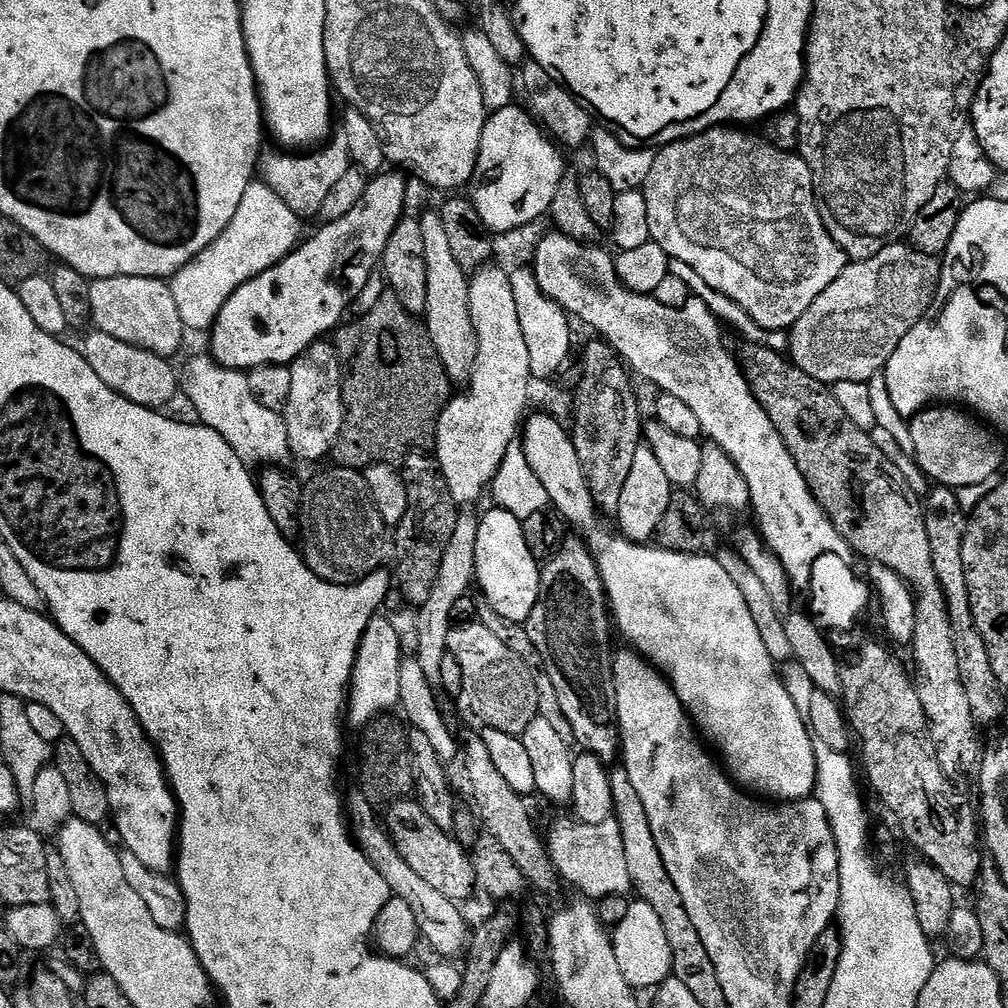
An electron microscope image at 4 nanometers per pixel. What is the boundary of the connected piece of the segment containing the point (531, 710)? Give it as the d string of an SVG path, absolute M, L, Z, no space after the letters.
M482 623L461 624L453 626L448 635L448 650L450 655L458 658L458 666L462 666L462 686L464 687L463 699L468 700L472 712L481 720L484 728L502 730L502 734L523 737L524 731L540 715L538 706L538 686L534 672L528 669L529 661L519 656L498 634L486 630Z

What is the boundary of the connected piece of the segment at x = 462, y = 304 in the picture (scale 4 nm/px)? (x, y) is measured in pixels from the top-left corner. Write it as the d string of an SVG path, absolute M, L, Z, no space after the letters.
M432 210L425 216L421 215L419 221L426 249L426 306L422 313L422 323L428 329L428 336L438 350L438 359L442 362L446 374L454 382L466 382L472 377L472 367L476 357L476 331L474 322L470 318L470 296L468 294L470 276L462 266L458 266L458 262L450 250L450 241L447 238L446 229L442 226L439 211Z

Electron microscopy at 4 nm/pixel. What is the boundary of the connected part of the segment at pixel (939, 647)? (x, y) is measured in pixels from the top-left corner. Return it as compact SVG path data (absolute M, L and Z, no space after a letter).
M748 344L745 349L744 356L742 352L744 377L752 387L754 398L758 398L770 422L774 422L774 430L778 430L782 442L786 442L786 450L790 450L798 470L802 470L802 478L806 478L814 498L838 534L842 534L857 557L894 570L914 589L916 625L910 651L916 659L915 675L918 680L920 675L918 687L922 710L928 719L928 733L938 754L938 766L942 766L949 778L964 776L967 772L975 773L982 759L982 744L976 741L978 725L970 710L966 690L962 682L958 682L958 658L954 654L954 630L950 626L948 599L944 596L940 579L936 577L921 497L910 490L906 478L902 478L902 470L898 470L898 466L894 466L894 462L890 462L890 458L886 458L886 454L874 446L871 435L858 427L846 414L846 410L842 410L835 391L829 385L818 382L818 378L810 378L810 374L803 372L797 364L789 362L781 353L771 352L763 344Z

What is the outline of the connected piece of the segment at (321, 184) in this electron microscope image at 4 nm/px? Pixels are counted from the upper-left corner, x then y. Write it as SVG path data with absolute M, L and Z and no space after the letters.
M342 130L335 131L331 140L316 151L305 154L285 152L277 147L271 147L266 146L261 149L257 175L261 183L270 186L282 198L282 202L285 202L290 210L304 220L308 220L310 216L319 215L331 187L352 167L346 134Z

